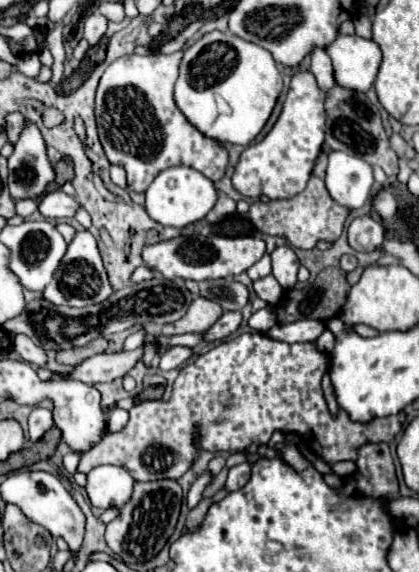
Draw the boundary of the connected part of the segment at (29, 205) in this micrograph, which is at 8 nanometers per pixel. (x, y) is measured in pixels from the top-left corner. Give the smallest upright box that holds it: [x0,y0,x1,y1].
[16,199,37,218]

